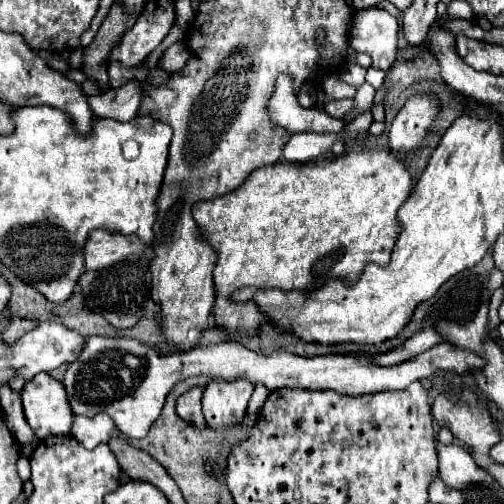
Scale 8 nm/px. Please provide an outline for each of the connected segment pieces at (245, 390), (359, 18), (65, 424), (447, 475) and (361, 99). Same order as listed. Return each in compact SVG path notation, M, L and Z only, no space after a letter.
M212 378L202 396L202 410L208 426L214 430L238 426L246 414L252 390L254 384L248 382L248 378Z
M378 6L356 12L350 46L372 56L372 66L388 70L398 48L398 20Z
M38 374L22 390L22 404L32 432L44 440L48 436L66 436L72 430L74 414L68 406L64 384L50 374Z
M436 444L438 472L442 480L456 490L468 488L470 484L480 484L488 480L488 474L474 462L472 454L456 444Z
M364 84L362 88L358 88L358 92L356 92L354 98L356 98L356 106L360 106L362 112L364 112L364 110L370 108L370 102L374 98L374 88L368 86L368 84Z

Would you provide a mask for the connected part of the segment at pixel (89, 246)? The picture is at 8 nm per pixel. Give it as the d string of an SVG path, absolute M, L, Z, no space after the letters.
M92 230L84 246L84 268L102 270L128 258L130 254L144 254L146 246L136 236L112 234L104 230Z

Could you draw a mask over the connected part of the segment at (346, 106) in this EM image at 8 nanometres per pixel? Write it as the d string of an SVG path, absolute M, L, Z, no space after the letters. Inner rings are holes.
M346 98L342 100L332 100L326 104L324 110L332 117L342 119L344 118L353 108L353 98Z

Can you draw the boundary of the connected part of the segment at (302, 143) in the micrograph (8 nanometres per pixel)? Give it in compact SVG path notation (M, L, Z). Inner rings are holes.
M296 134L294 138L288 140L288 144L284 146L284 160L288 162L308 162L308 160L314 160L318 158L320 154L328 152L328 148L336 142L336 140L342 140L340 134Z

